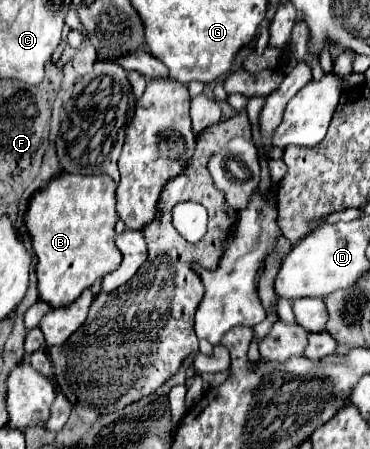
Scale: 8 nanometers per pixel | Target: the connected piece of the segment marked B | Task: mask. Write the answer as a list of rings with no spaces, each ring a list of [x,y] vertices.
[[[59,174],[45,188],[35,192],[25,214],[33,250],[37,254],[39,296],[53,308],[69,306],[85,288],[121,264],[121,252],[115,246],[117,198],[115,182],[107,174]]]

